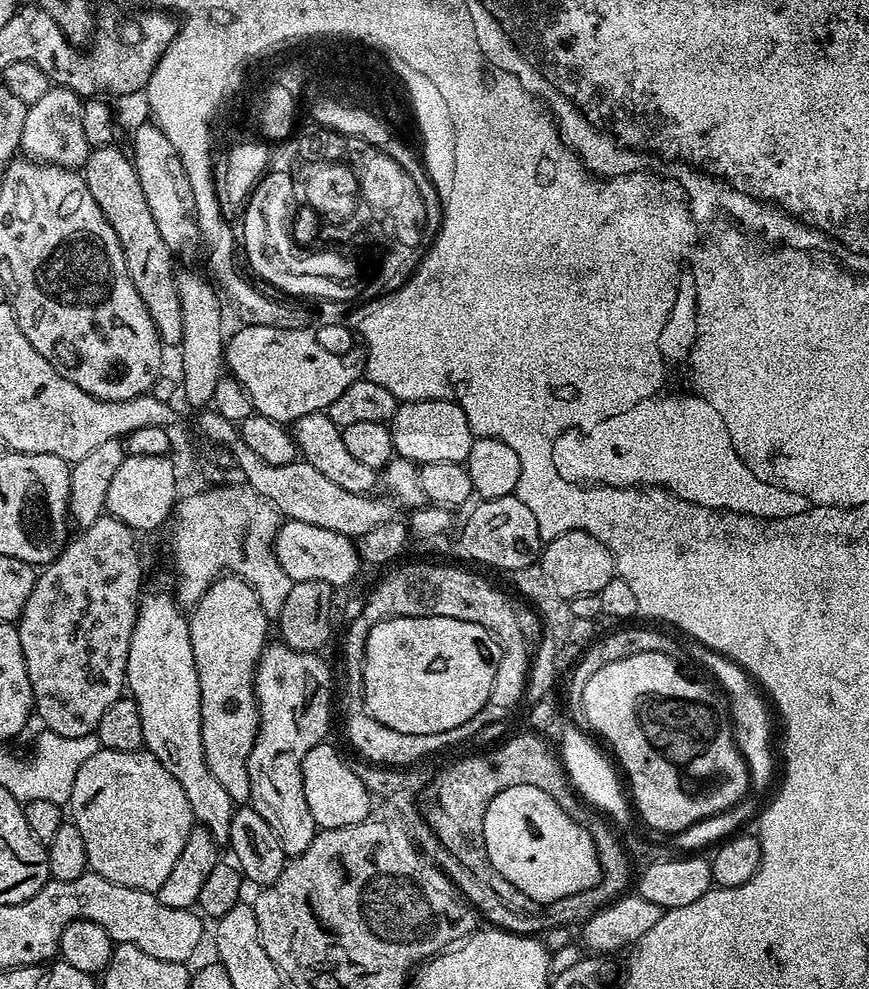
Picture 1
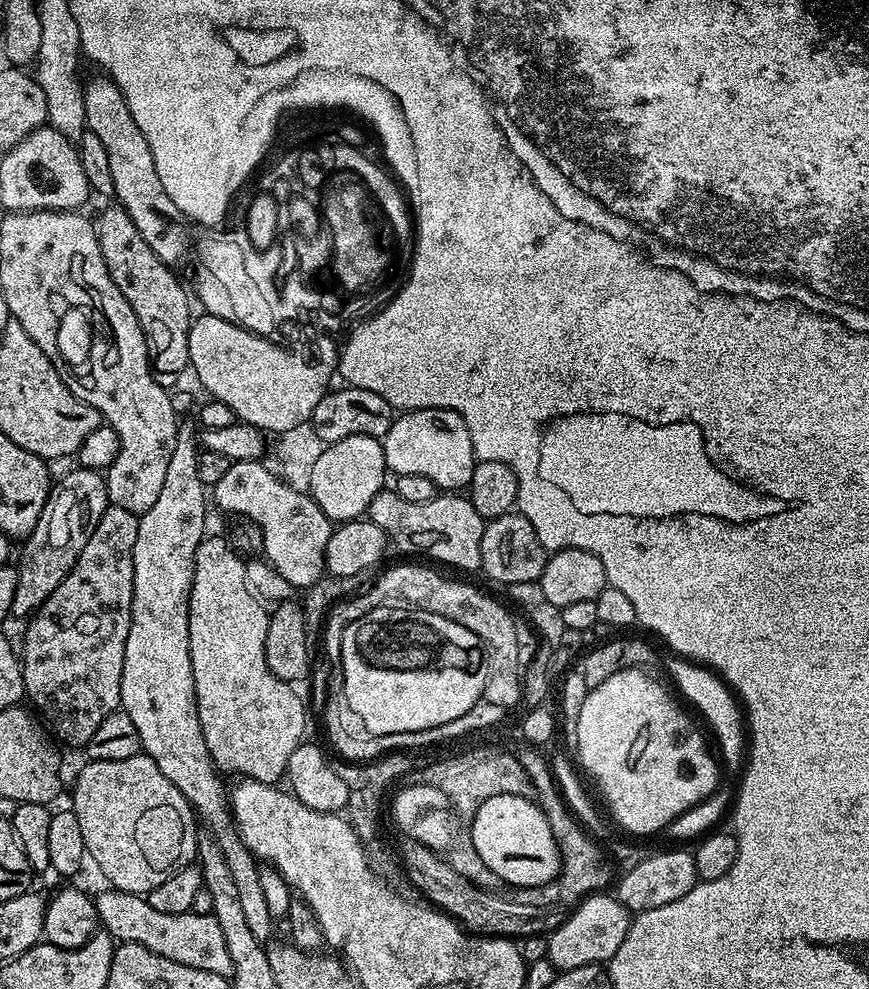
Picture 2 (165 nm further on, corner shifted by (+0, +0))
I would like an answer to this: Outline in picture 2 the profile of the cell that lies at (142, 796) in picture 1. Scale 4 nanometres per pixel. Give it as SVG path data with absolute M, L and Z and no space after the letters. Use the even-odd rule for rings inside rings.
M141 754L121 760L88 760L85 765L72 788L70 811L78 818L87 859L96 863L97 870L112 883L109 885L115 891L146 894L197 859L197 817L178 786L158 770L154 758Z

